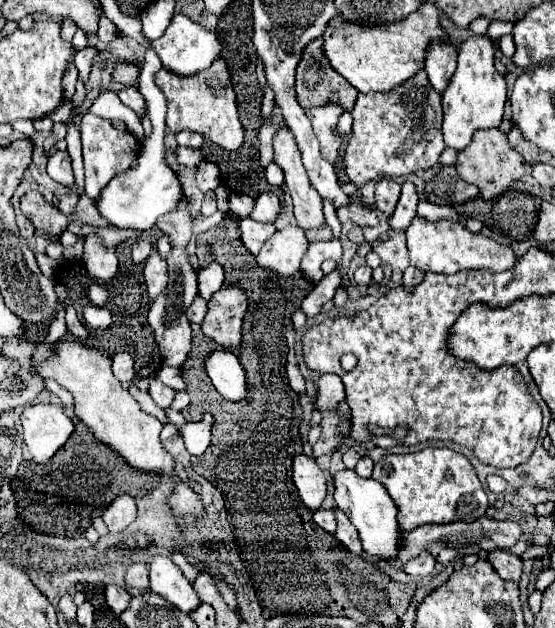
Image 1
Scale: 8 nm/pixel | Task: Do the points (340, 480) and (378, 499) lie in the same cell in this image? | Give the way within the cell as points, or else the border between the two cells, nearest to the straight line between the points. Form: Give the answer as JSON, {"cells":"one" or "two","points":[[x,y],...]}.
{"cells":"one","points":[[353,486]]}

